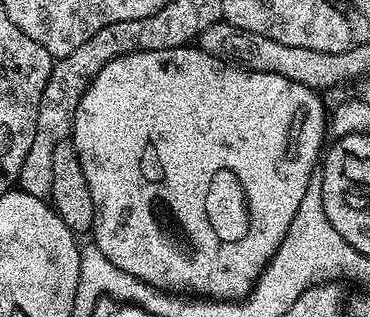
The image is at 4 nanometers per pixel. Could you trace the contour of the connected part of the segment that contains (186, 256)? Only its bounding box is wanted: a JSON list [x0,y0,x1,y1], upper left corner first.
[72,45,328,300]

